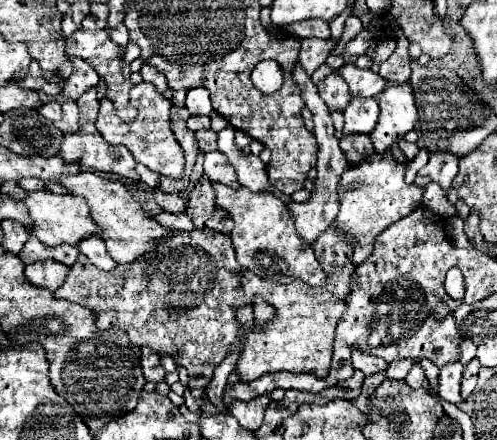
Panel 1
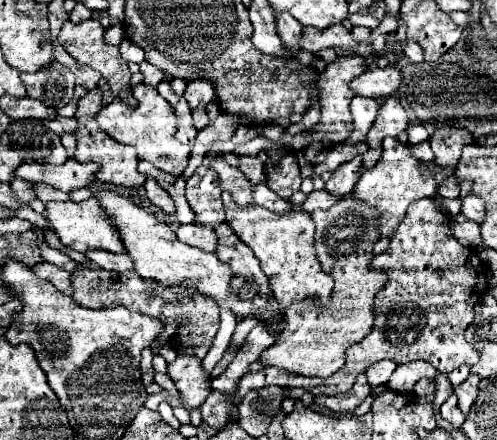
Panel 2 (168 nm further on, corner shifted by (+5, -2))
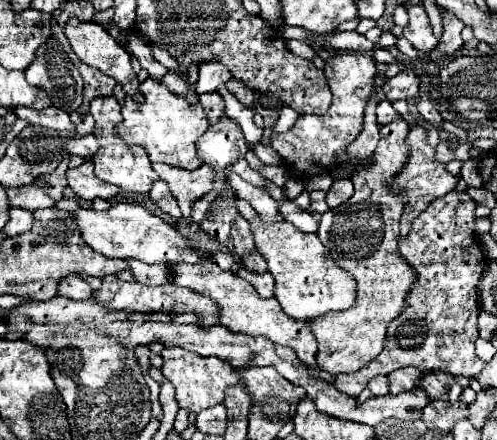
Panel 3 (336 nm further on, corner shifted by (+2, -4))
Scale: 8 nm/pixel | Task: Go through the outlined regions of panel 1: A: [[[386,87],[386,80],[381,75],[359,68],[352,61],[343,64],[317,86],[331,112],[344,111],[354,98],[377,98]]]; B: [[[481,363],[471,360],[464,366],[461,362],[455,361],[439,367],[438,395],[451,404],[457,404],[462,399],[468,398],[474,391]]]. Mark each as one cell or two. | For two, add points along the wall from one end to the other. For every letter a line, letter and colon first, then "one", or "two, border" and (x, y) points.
A: two, border (336, 71), (344, 81), (352, 98)
B: two, border (464, 366), (459, 386), (462, 398)

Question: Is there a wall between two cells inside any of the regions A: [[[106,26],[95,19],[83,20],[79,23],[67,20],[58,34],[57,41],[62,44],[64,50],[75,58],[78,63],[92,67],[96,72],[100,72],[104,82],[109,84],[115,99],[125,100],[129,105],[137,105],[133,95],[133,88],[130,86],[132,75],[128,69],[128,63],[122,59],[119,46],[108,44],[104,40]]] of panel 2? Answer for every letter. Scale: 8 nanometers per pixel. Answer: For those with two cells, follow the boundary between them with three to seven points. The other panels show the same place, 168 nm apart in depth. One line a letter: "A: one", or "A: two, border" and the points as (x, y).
A: one

